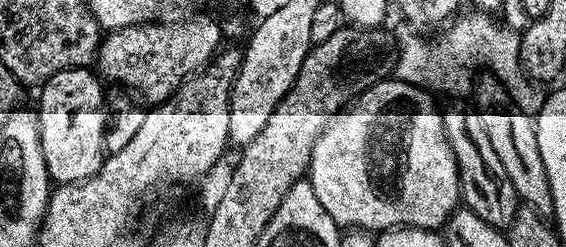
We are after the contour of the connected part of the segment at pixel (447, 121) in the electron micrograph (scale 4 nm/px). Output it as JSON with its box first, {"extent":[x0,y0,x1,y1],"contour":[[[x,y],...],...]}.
{"extent":[441,104,519,230],"contour":[[[453,104],[444,109],[441,124],[445,127],[445,137],[453,151],[457,163],[457,177],[461,183],[461,200],[464,207],[478,215],[483,222],[500,230],[508,229],[515,218],[519,207],[517,191],[511,186],[511,178],[507,178],[507,170],[503,170],[495,149],[491,147],[491,138],[487,138],[487,130],[483,130],[480,111],[472,107],[460,108]]]}

